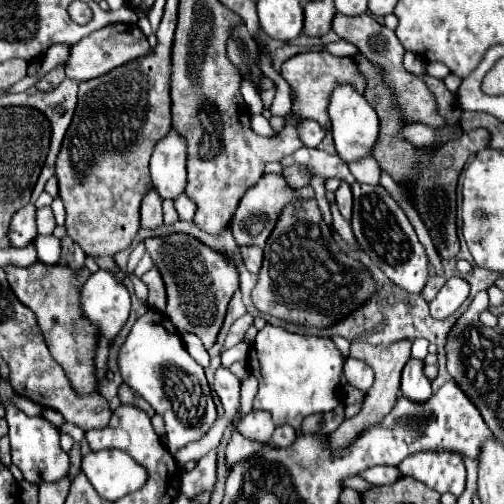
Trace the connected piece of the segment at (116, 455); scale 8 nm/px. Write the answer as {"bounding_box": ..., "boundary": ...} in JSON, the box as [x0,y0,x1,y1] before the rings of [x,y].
{"bounding_box":[82,448,146,502],"boundary":[[[116,448],[86,454],[82,458],[82,470],[94,490],[112,502],[146,484],[146,470],[138,466],[132,456]]]}

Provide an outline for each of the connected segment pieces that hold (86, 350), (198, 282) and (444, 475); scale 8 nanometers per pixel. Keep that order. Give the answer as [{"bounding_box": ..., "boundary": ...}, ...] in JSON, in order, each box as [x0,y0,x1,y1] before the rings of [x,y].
[{"bounding_box":[6,264,98,396],"boundary":[[[32,264],[28,268],[10,266],[10,274],[6,274],[8,284],[16,298],[28,306],[36,316],[44,340],[48,344],[54,360],[64,368],[72,388],[76,394],[86,396],[94,390],[94,348],[98,342],[98,328],[90,324],[80,310],[80,288],[88,280],[90,272],[84,268],[82,272],[72,272],[58,264]]]},{"bounding_box":[144,234,238,348],"boundary":[[[186,234],[148,238],[144,244],[166,284],[166,316],[178,330],[194,332],[198,338],[202,338],[206,348],[212,348],[222,328],[228,302],[238,290],[236,268],[226,260],[226,256],[216,254],[196,238],[190,238]]]},{"bounding_box":[398,452,466,498],"boundary":[[[418,452],[410,454],[398,470],[404,476],[414,476],[436,492],[450,492],[456,498],[464,492],[466,468],[460,456],[456,454],[434,454],[434,452]]]}]

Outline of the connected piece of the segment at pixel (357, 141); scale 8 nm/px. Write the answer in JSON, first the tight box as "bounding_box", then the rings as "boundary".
{"bounding_box":[328,84,378,162],"boundary":[[[340,84],[338,88],[334,88],[334,92],[330,94],[328,116],[330,116],[332,136],[334,136],[338,156],[344,162],[352,162],[352,160],[366,156],[370,152],[370,148],[376,144],[378,116],[374,112],[374,108],[366,102],[366,98],[362,94],[358,94],[358,90],[352,84]]]}

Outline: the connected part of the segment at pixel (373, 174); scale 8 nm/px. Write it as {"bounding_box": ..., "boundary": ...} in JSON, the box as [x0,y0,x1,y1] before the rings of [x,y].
{"bounding_box":[348,156,380,184],"boundary":[[[366,156],[366,160],[358,160],[354,164],[348,164],[352,176],[358,182],[368,182],[368,184],[378,184],[380,180],[380,166],[372,156]]]}

